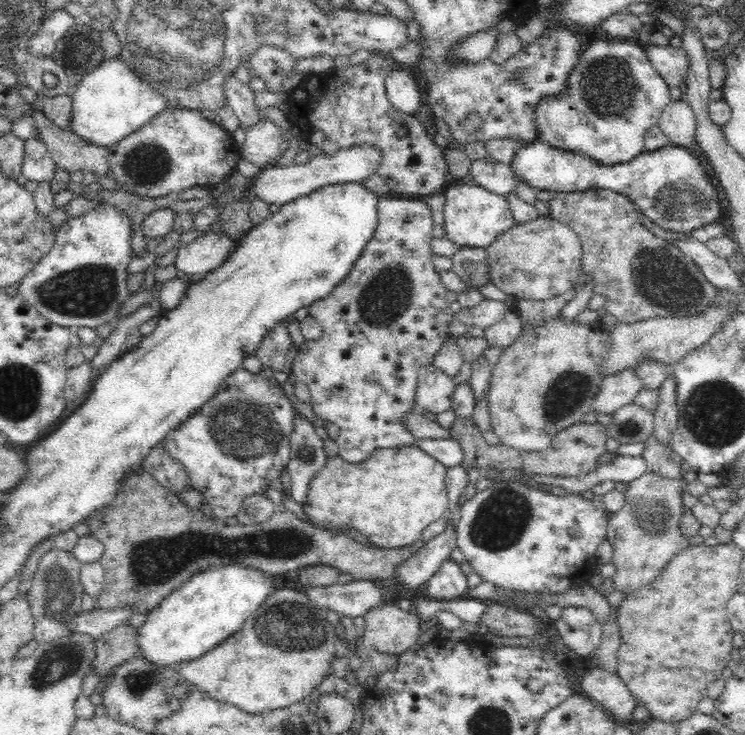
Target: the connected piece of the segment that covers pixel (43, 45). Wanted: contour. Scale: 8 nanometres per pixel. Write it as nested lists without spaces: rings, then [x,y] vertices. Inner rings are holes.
[[[58,8],[44,18],[34,36],[27,42],[27,51],[34,56],[53,56],[57,42],[78,23],[66,9]]]

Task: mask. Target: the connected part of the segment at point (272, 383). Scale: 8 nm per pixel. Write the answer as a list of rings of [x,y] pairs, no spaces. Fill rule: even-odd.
[[[242,366],[224,379],[208,402],[166,436],[164,447],[168,456],[184,465],[192,488],[204,495],[211,514],[224,520],[236,516],[246,496],[266,494],[271,481],[286,470],[291,453],[289,440],[295,430],[294,412],[292,402],[274,378],[267,379],[262,372],[250,373]]]

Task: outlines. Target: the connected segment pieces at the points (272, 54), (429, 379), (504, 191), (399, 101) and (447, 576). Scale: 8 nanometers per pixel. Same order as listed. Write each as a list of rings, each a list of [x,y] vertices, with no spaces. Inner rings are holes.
[[[262,45],[249,56],[256,75],[265,81],[270,92],[283,90],[282,79],[288,76],[296,59],[287,51],[270,45]]]
[[[433,364],[422,366],[418,370],[418,384],[414,392],[415,402],[427,410],[428,416],[434,417],[451,408],[457,383],[455,377],[448,376]]]
[[[488,158],[471,162],[470,175],[476,185],[504,197],[515,193],[518,184],[511,165],[490,161]]]
[[[396,67],[386,77],[387,97],[396,109],[415,114],[420,104],[420,87],[412,76],[409,67]]]
[[[448,557],[440,568],[425,582],[424,596],[430,599],[452,600],[463,598],[468,591],[468,581],[460,565]]]

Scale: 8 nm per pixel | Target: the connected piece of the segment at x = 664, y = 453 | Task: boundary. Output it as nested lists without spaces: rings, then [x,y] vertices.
[[[651,436],[645,440],[645,447],[641,456],[644,457],[649,470],[659,474],[662,478],[682,480],[684,472],[681,470],[680,464],[672,459],[671,454],[672,449]]]

